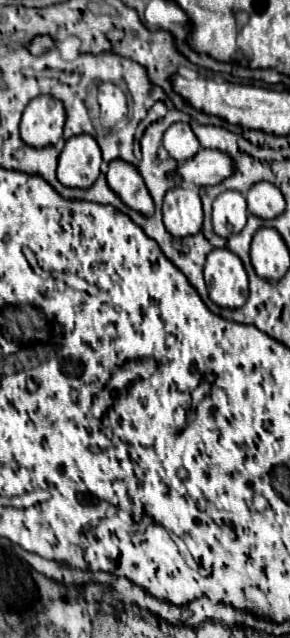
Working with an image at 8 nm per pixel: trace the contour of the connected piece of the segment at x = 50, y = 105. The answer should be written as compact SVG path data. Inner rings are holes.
M38 95L24 109L20 137L26 145L36 149L56 145L62 139L64 119L66 113L58 99L52 99L50 95Z

